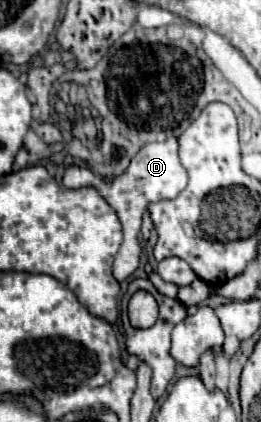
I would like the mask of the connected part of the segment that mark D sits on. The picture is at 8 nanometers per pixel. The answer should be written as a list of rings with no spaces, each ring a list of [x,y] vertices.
[[[168,137],[162,143],[150,143],[144,145],[142,151],[130,161],[128,169],[124,175],[116,179],[100,179],[100,175],[92,173],[88,167],[68,167],[62,179],[64,187],[68,189],[82,189],[82,187],[94,187],[106,201],[108,205],[116,211],[120,223],[122,223],[122,233],[124,241],[120,245],[120,251],[114,259],[114,277],[118,281],[128,279],[136,267],[138,267],[138,257],[140,257],[140,243],[138,243],[138,231],[142,225],[142,213],[146,211],[146,205],[152,201],[160,199],[174,199],[180,191],[184,191],[188,183],[188,175],[178,159],[178,139]]]

